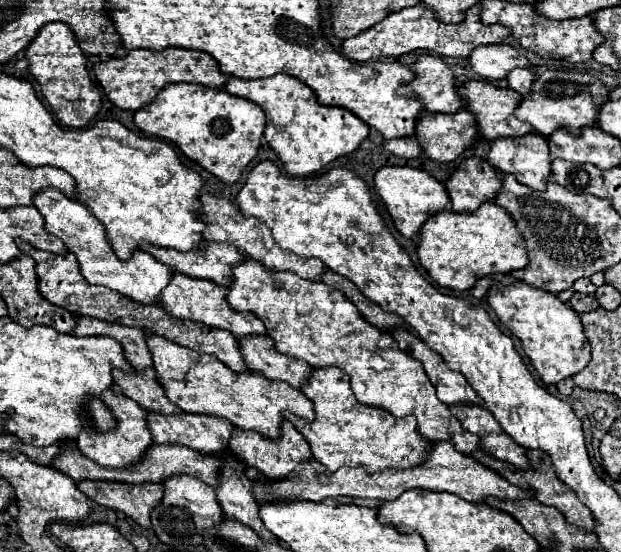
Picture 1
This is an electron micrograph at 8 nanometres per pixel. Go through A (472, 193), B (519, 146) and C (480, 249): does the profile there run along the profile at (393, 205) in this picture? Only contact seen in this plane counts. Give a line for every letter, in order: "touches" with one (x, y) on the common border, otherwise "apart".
A: touches (447, 194)
B: apart
C: touches (429, 217)

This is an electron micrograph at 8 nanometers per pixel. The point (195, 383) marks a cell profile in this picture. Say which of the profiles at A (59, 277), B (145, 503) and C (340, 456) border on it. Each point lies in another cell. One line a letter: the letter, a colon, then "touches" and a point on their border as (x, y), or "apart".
A: touches (197, 351)
B: apart
C: touches (301, 416)

